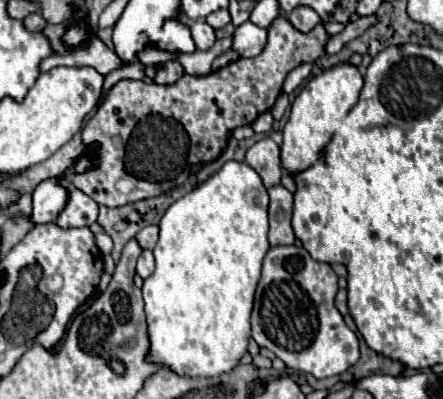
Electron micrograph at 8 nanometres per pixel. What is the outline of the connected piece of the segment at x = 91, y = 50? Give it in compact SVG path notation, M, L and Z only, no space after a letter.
M95 36L85 47L68 50L65 57L68 66L91 66L98 70L102 76L124 66L124 62L98 36Z

